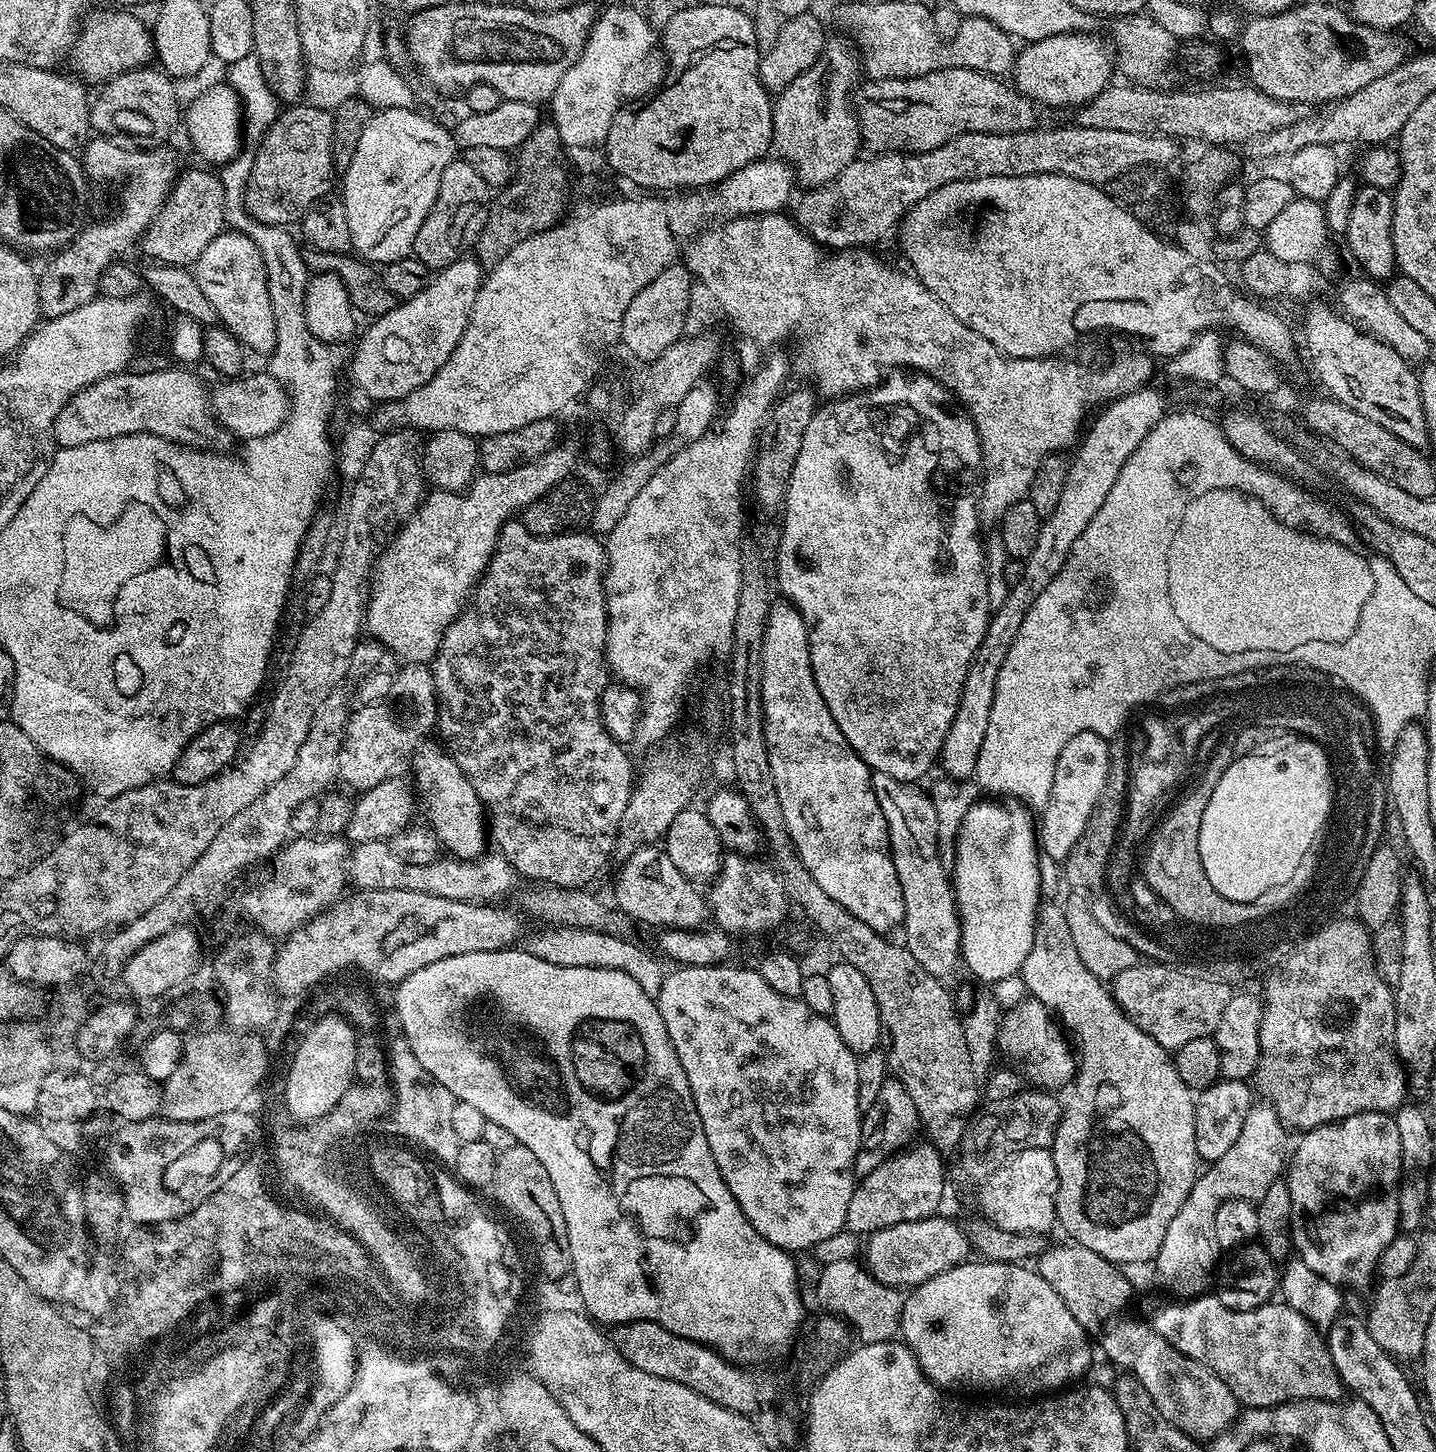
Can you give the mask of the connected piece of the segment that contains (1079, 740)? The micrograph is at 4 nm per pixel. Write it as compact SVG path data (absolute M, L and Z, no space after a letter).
M1093 732L1074 734L1074 738L1070 738L1070 742L1062 746L1058 754L1058 762L1054 766L1054 786L1050 786L1050 798L1038 816L1038 847L1047 859L1049 856L1056 862L1062 862L1068 857L1070 850L1074 850L1078 838L1082 838L1086 830L1086 822L1090 822L1090 814L1094 806L1098 806L1098 798L1102 798L1104 768L1105 748L1104 744L1100 743L1098 734Z

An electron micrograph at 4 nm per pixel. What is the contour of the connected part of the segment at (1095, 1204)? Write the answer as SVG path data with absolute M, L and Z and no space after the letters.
M1045 899L1036 912L1036 929L1034 930L1034 946L1030 946L1030 954L1026 954L1026 962L1020 967L1019 979L1029 988L1031 999L1042 1002L1058 1017L1059 1023L1069 1033L1076 1035L1075 1043L1078 1045L1078 1067L1076 1075L1067 1093L1068 1101L1062 1104L1060 1121L1056 1127L1056 1133L1052 1139L1052 1161L1058 1178L1058 1190L1056 1191L1056 1224L1064 1227L1064 1232L1069 1241L1080 1244L1086 1250L1094 1250L1102 1258L1117 1266L1124 1264L1144 1264L1155 1261L1158 1250L1162 1246L1162 1238L1166 1238L1166 1230L1174 1214L1182 1210L1182 1202L1186 1202L1186 1194L1194 1186L1198 1175L1198 1157L1196 1155L1196 1139L1194 1138L1194 1110L1196 1101L1191 1088L1178 1078L1175 1059L1170 1055L1169 1049L1158 1046L1146 1030L1142 1030L1125 1014L1118 1006L1118 1002L1112 997L1111 987L1105 981L1099 980L1086 966L1082 966L1082 958L1078 958L1078 950L1074 950L1074 942L1070 939L1070 926L1066 926L1066 914L1063 903Z

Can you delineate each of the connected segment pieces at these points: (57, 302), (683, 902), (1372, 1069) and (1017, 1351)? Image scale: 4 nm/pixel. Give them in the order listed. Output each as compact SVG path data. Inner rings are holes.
M92 138L89 139L88 143L84 145L82 149L82 167L84 170L85 177L89 181L95 182L95 180L108 180L108 184L112 187L112 196L116 199L116 213L113 214L109 220L100 220L97 224L89 223L87 226L80 229L80 233L76 237L74 237L69 244L64 245L63 248L59 249L51 257L52 260L48 265L43 269L42 267L38 272L38 279L40 285L38 286L38 298L40 299L40 315L44 318L51 318L53 316L61 316L62 314L70 314L70 310L78 310L78 306L86 306L86 302L90 302L91 300L97 299L98 293L100 291L100 279L102 278L102 270L106 270L106 266L108 264L113 263L117 259L116 256L119 254L123 248L128 248L137 243L140 237L143 236L144 232L147 228L152 224L153 218L160 213L160 207L165 204L168 200L168 195L172 193L172 185L175 184L176 178L178 175L178 167L176 168L176 156L171 152L170 149L164 148L168 146L132 146L136 148L127 148L127 143L121 142L116 138Z
M645 846L626 858L624 864L619 865L616 876L616 901L615 907L628 917L629 921L636 922L641 920L644 924L654 924L656 928L700 928L701 925L709 919L710 905L706 899L705 893L699 892L697 885L691 880L687 880L685 876L678 870L678 866L674 866L674 862L670 862L670 858L665 854L663 847Z
M1335 924L1331 928L1325 928L1324 932L1320 932L1319 936L1315 936L1315 939L1308 940L1307 943L1300 947L1299 951L1295 955L1291 956L1291 961L1287 963L1282 970L1278 970L1273 967L1268 973L1268 981L1264 984L1264 992L1262 991L1262 1007L1260 1009L1260 1057L1256 1063L1256 1070L1254 1073L1254 1081L1256 1080L1255 1087L1258 1089L1260 1087L1260 1092L1265 1101L1271 1104L1273 1110L1278 1114L1278 1118L1284 1123L1285 1129L1293 1130L1292 1128L1297 1128L1297 1133L1303 1134L1309 1132L1312 1128L1320 1128L1323 1124L1332 1124L1335 1120L1345 1120L1350 1118L1354 1114L1392 1114L1395 1113L1396 1109L1400 1107L1401 1104L1405 1103L1406 1097L1404 1095L1409 1095L1410 1089L1408 1087L1408 1078L1404 1071L1403 1064L1396 1057L1396 1047L1394 1046L1394 1018L1396 1017L1396 998L1394 995L1394 988L1391 983L1388 984L1386 981L1380 977L1380 972L1376 969L1376 960L1372 957L1372 946L1374 946L1373 938L1365 938L1364 932L1361 932L1354 924Z
M991 1262L985 1263L984 1268L968 1268L969 1266L961 1266L958 1268L951 1268L950 1270L946 1270L943 1276L935 1276L934 1278L930 1278L927 1284L920 1284L918 1287L911 1289L906 1295L905 1298L905 1306L901 1311L901 1320L900 1320L900 1328L899 1335L902 1337L903 1343L907 1344L909 1350L914 1354L914 1358L918 1358L918 1362L920 1363L920 1368L924 1371L924 1377L933 1384L936 1385L937 1388L941 1390L953 1390L952 1388L993 1388L996 1392L1013 1392L1013 1397L1016 1398L1032 1398L1037 1394L1047 1393L1049 1390L1060 1390L1065 1387L1064 1380L1076 1380L1081 1378L1082 1374L1087 1373L1090 1367L1090 1359L1088 1360L1088 1344L1090 1348L1090 1337L1087 1332L1083 1331L1079 1324L1073 1321L1072 1315L1070 1314L1070 1310L1066 1310L1064 1308L1064 1303L1058 1300L1053 1292L1048 1290L1047 1284L1043 1283L1039 1277L1039 1275L1034 1274L1033 1269L1028 1266L1009 1266L1007 1264L993 1264Z

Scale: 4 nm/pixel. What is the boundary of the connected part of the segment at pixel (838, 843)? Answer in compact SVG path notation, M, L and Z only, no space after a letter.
M787 602L773 603L768 615L766 634L758 661L758 699L764 711L766 750L770 758L770 774L774 774L774 790L778 794L778 802L782 802L782 815L786 818L786 830L790 834L796 852L802 858L806 870L810 870L810 874L814 874L814 882L818 882L818 886L822 886L822 890L826 890L826 894L830 894L830 898L834 898L834 902L838 902L838 906L846 906L846 910L850 910L850 914L854 914L854 918L862 918L862 922L866 922L866 926L870 926L870 930L888 934L891 933L891 928L899 929L904 922L902 886L898 886L898 874L894 874L892 851L888 845L886 818L882 814L882 806L878 806L878 798L874 794L874 786L872 785L873 771L866 766L866 762L862 762L862 758L852 749L850 742L846 742L838 722L834 722L834 714L830 714L822 694L818 694L818 682L814 682L814 670L810 666L810 646L808 645L806 622L793 604Z

